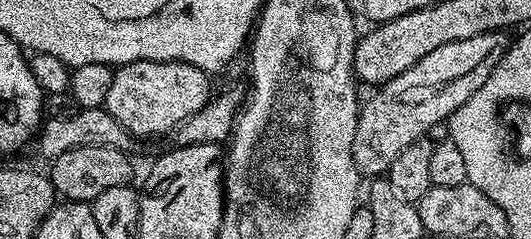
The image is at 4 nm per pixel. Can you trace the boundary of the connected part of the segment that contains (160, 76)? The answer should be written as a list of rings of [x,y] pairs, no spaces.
[[[141,60],[130,62],[118,67],[113,76],[113,84],[109,84],[109,96],[105,103],[105,109],[121,124],[132,139],[155,138],[158,134],[170,135],[179,129],[179,125],[186,120],[190,114],[196,112],[211,100],[211,82],[208,71],[197,68],[188,62],[154,62],[153,60]]]

